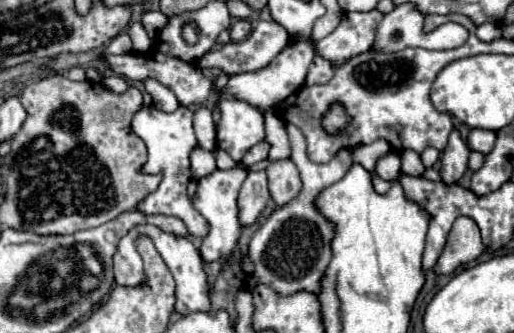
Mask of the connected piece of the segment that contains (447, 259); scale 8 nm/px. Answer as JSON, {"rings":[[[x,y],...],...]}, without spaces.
{"rings":[[[458,217],[448,235],[448,243],[434,265],[436,275],[450,275],[460,265],[476,261],[484,253],[484,245],[480,241],[480,229],[470,217]]]}

